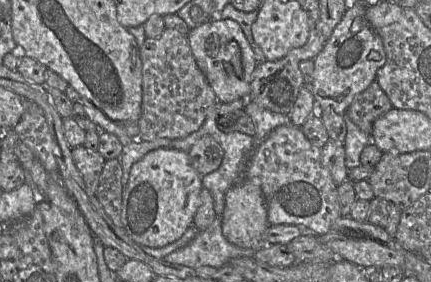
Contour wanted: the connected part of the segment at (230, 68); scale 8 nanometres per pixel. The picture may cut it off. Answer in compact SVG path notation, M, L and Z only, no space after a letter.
M231 19L210 20L193 28L187 40L195 61L214 91L217 102L248 98L257 66L254 52L240 25Z

